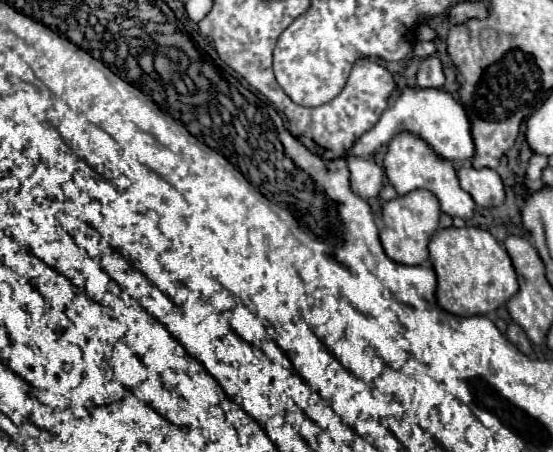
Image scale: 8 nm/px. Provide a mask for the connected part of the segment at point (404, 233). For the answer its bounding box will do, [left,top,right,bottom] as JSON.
[379,190,440,266]

